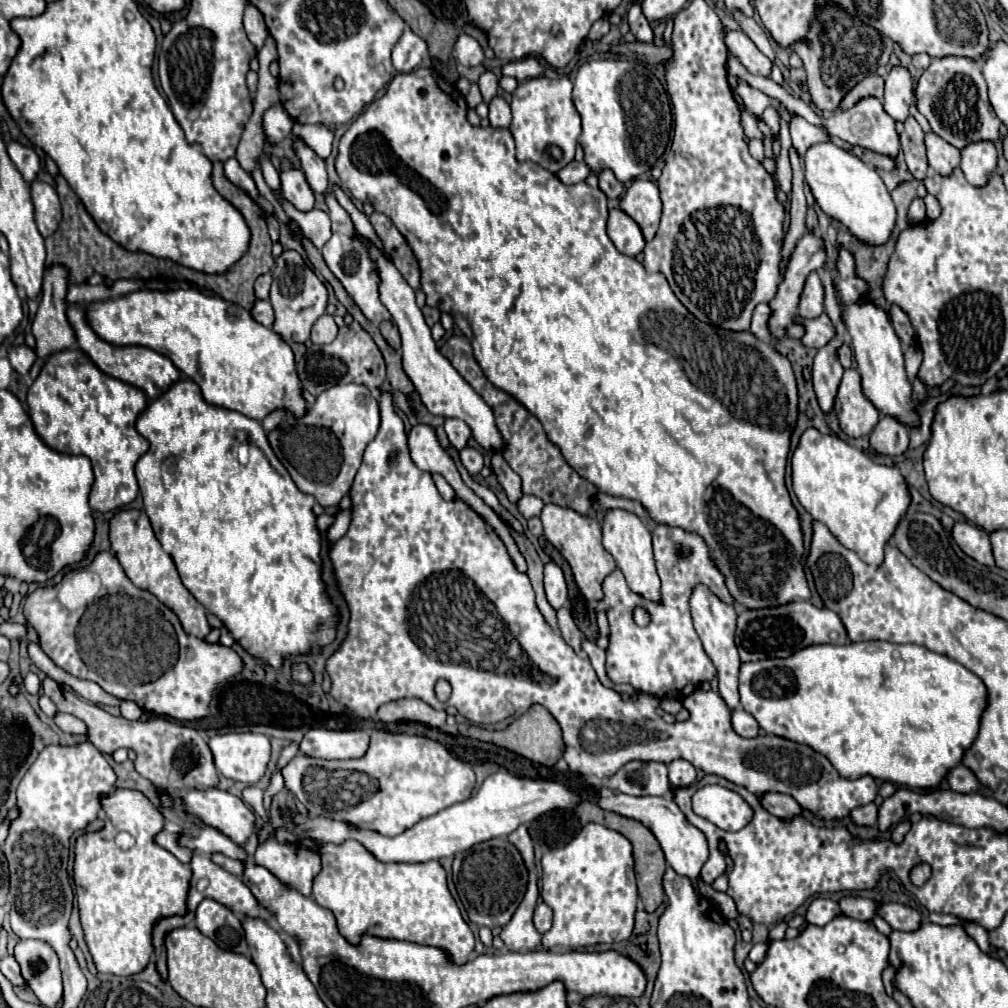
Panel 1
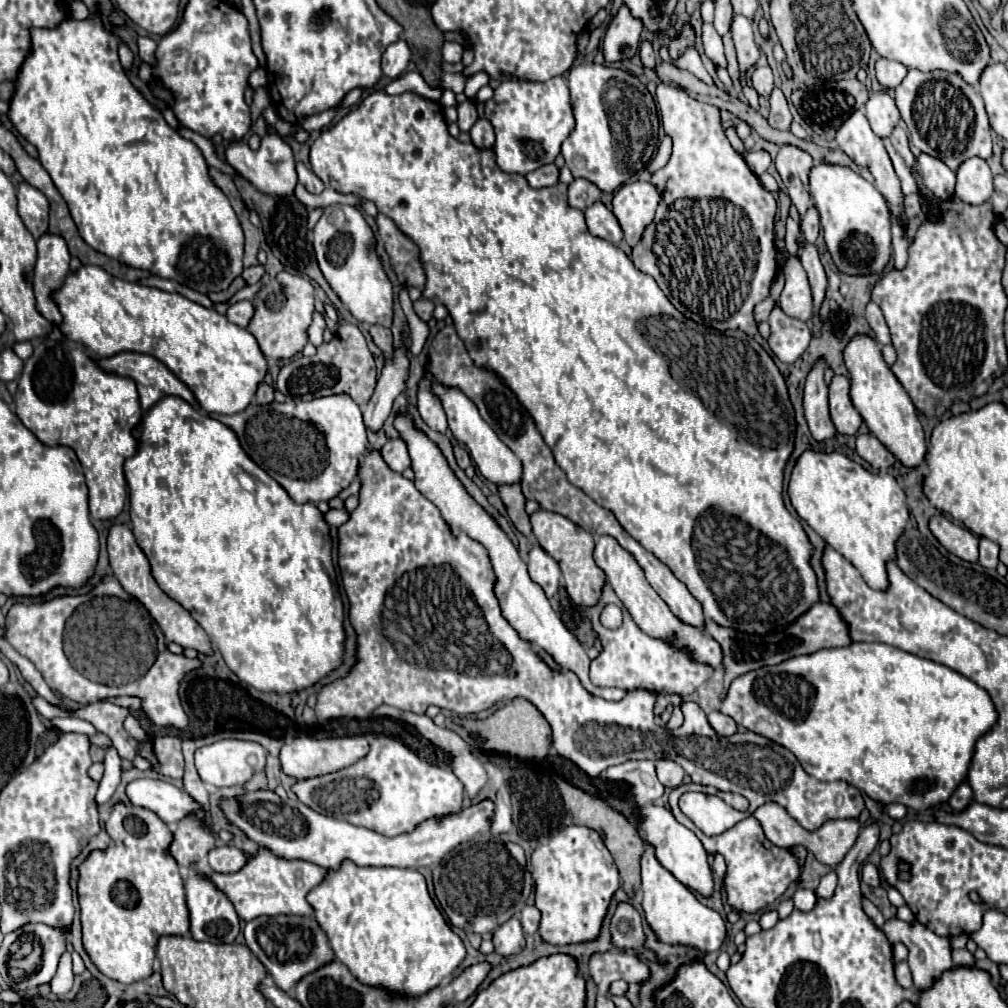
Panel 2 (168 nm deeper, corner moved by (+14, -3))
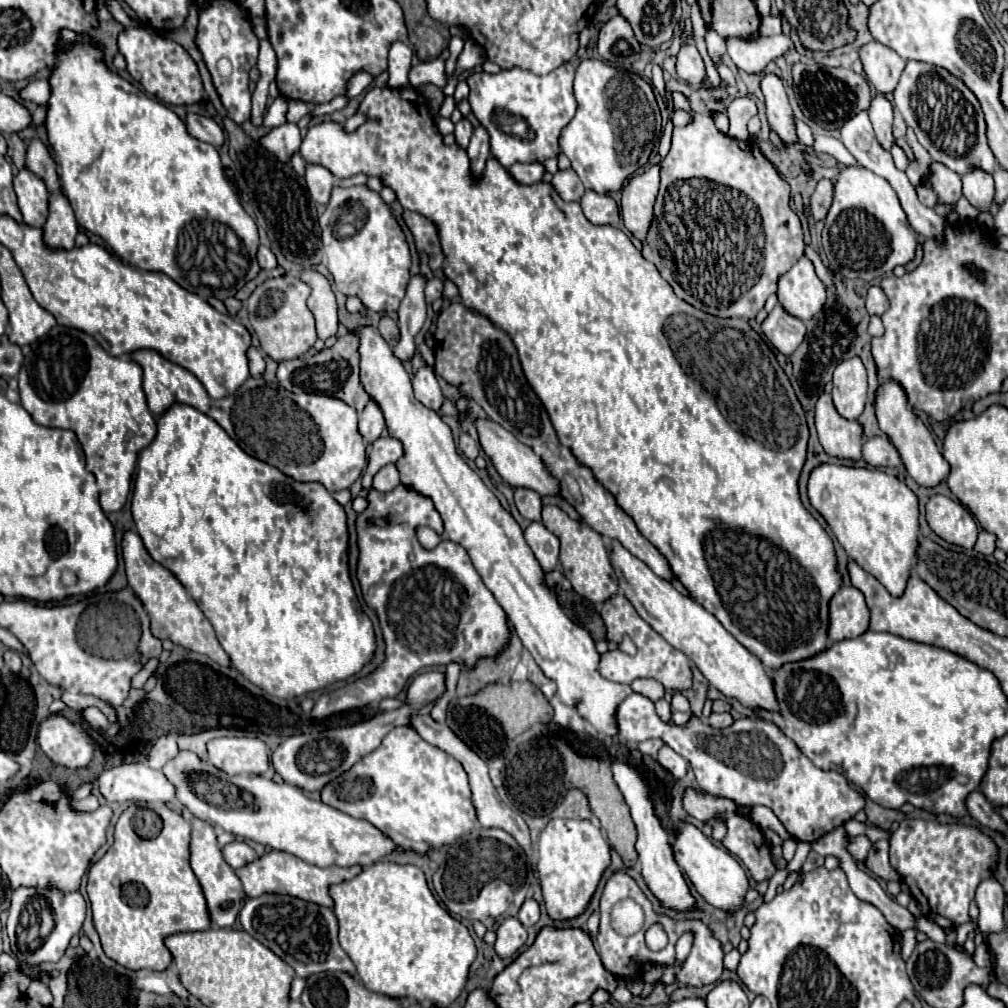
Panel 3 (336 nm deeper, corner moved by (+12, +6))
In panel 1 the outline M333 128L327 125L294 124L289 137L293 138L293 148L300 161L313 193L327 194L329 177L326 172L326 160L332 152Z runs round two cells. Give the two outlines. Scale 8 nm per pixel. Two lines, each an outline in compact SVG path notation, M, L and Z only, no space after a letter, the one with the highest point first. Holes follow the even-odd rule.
M294 124L289 137L304 141L322 160L326 160L332 152L333 130L327 125Z
M300 139L293 140L293 148L297 154L297 158L300 161L300 168L304 172L308 184L312 188L313 193L319 193L320 195L327 194L327 189L329 188L329 177L326 172L326 165L322 157L319 157Z

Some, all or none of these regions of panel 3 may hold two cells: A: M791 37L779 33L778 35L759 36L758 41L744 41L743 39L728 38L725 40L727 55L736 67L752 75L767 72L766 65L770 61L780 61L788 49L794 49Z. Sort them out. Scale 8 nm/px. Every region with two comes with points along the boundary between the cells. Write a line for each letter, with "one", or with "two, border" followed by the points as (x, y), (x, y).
A: one

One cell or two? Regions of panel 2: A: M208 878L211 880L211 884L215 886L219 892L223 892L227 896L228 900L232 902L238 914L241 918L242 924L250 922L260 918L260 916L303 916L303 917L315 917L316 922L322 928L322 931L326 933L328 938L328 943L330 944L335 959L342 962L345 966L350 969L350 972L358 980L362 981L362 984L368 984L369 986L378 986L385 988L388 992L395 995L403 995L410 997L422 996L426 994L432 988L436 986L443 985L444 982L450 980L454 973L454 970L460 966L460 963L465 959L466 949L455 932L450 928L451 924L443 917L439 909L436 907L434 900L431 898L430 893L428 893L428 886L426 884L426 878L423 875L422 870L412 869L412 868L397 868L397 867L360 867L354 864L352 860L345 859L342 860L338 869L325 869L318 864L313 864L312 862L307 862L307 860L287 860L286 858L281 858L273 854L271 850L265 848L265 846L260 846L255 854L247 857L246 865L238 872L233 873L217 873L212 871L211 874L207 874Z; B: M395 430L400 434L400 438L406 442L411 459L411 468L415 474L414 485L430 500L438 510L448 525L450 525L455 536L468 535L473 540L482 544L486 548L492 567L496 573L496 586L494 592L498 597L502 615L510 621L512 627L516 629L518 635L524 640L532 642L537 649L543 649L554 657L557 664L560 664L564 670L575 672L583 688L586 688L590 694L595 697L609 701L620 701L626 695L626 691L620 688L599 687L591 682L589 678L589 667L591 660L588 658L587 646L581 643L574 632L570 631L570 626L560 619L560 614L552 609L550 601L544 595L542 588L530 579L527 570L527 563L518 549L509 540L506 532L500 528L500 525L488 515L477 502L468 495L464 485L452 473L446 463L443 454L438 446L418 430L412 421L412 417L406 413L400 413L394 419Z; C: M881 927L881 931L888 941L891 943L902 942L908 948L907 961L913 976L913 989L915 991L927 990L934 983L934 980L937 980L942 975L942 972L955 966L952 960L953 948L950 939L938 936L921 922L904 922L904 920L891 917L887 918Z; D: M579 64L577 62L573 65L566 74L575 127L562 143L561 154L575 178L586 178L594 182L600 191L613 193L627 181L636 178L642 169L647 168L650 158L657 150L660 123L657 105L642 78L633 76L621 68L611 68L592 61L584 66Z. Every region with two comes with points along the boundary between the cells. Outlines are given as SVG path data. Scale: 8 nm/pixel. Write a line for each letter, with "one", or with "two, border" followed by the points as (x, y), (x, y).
A: two, border (326, 869), (322, 879), (305, 896), (307, 903), (312, 909), (312, 915)
B: one
C: one
D: one

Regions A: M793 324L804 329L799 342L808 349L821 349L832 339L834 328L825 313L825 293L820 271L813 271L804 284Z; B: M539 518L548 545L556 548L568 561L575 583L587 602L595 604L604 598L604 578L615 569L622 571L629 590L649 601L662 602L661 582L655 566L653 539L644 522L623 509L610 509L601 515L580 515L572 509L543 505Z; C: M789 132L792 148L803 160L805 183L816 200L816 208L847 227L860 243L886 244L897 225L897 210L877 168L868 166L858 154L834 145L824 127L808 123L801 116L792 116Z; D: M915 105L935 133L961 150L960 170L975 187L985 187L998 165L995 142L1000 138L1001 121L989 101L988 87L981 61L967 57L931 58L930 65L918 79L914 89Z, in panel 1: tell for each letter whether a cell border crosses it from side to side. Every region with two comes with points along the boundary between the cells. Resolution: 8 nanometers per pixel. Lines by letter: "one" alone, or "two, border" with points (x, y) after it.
A: two, border (824, 313), (822, 312), (814, 318), (804, 318), (797, 314)
B: two, border (601, 517), (601, 541), (605, 550), (613, 558), (617, 568)
C: two, border (829, 141), (814, 144), (803, 155), (803, 159)
D: two, border (994, 142), (979, 140), (971, 142), (960, 149)

